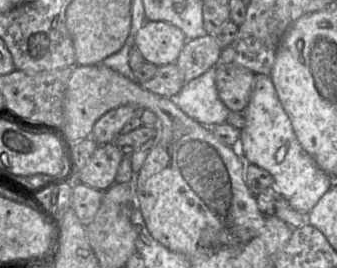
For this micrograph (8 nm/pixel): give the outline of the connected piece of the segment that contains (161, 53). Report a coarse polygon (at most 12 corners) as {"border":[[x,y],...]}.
{"border":[[146,21],[135,36],[144,60],[175,63],[187,38],[176,26]]}

